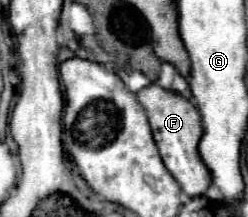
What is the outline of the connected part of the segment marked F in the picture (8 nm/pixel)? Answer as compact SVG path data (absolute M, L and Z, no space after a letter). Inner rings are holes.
M150 84L144 90L140 90L138 102L144 106L144 110L148 114L148 122L152 126L154 140L158 144L160 156L162 156L168 172L176 178L180 188L190 198L202 196L208 190L208 186L212 184L212 176L210 176L210 170L206 168L206 164L202 162L200 152L198 152L198 142L200 142L202 132L204 132L198 110L184 96L170 92L170 90L164 90L158 84Z

